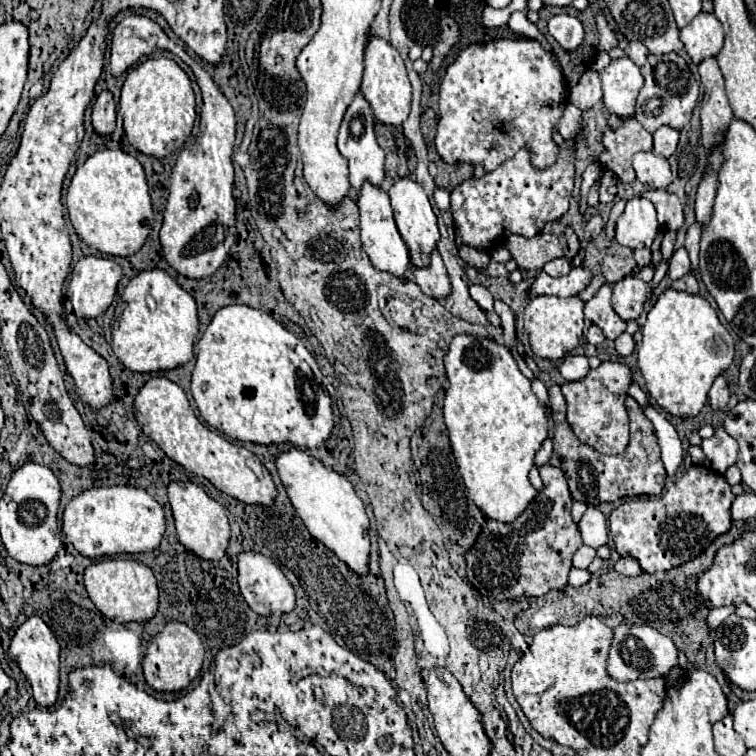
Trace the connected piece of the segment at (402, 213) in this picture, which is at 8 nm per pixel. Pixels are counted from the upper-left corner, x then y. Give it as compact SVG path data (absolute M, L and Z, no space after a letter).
M399 178L397 182L393 182L393 186L389 188L389 198L391 198L391 208L395 214L395 224L397 230L405 242L405 246L409 248L409 258L411 258L411 266L427 266L429 264L429 256L431 252L437 248L439 242L439 228L437 228L437 216L433 214L433 208L429 204L427 194L423 192L423 188L407 178Z

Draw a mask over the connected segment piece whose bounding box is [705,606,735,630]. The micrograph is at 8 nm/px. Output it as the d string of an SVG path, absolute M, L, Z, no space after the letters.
M725 606L725 608L715 608L715 610L711 610L709 614L707 614L707 618L705 618L705 624L707 624L707 628L711 628L711 630L715 630L729 614L733 614L735 612L735 606Z

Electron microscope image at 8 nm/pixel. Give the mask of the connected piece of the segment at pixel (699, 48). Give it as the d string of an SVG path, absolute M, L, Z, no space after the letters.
M699 12L685 28L679 30L687 54L699 64L705 58L717 56L723 44L723 28L715 14Z

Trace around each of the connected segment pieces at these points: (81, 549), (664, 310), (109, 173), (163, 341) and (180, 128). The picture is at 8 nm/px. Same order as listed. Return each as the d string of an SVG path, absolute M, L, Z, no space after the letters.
M101 486L75 496L63 512L63 534L75 550L91 560L115 554L153 552L165 534L165 516L159 502L135 486Z
M667 288L655 300L643 324L639 368L647 390L673 416L697 416L707 402L713 380L733 362L735 340L719 322L717 312L699 294Z
M101 150L77 168L67 188L67 210L79 238L111 256L133 256L147 240L153 226L153 206L145 172L135 156L123 150Z
M145 270L139 272L121 294L123 304L115 308L119 328L111 328L111 348L125 368L133 372L167 372L187 364L193 358L195 334L199 330L197 306L189 292L185 292L167 272Z
M147 58L127 74L121 88L119 112L129 144L143 154L163 158L183 144L195 122L195 94L191 80L181 66L169 58Z

